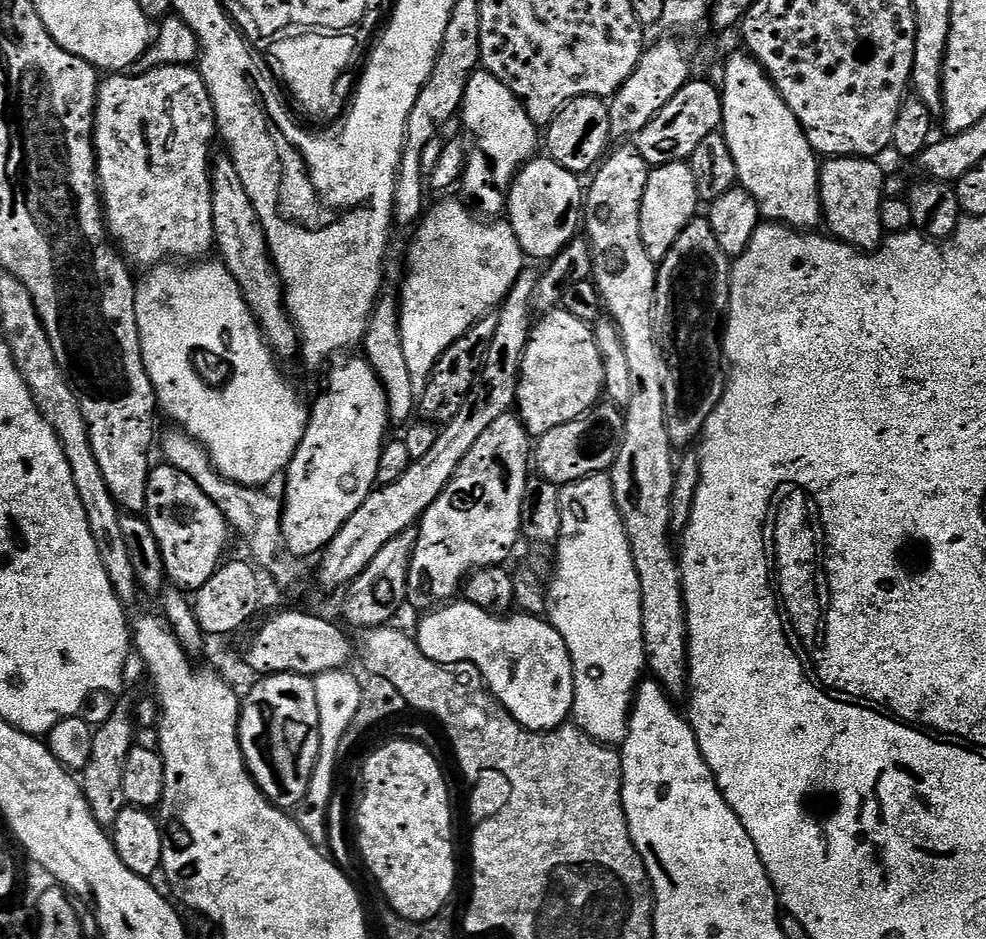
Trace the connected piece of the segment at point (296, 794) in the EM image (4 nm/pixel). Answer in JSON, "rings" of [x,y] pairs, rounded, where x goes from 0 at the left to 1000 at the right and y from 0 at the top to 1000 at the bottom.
{"rings":[[[295,716],[269,719],[245,745],[243,760],[243,798],[252,822],[275,856],[289,863],[299,862],[306,854],[314,837],[314,829],[325,805],[325,770],[323,769],[323,743],[320,729],[311,720],[297,720]]]}

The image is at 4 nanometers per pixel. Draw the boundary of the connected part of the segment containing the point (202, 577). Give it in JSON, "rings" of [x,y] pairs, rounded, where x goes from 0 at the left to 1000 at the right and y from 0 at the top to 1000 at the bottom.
{"rings":[[[155,497],[150,505],[148,555],[155,562],[169,617],[180,626],[198,633],[223,604],[231,584],[233,563],[227,545],[205,526],[201,513],[178,498]]]}

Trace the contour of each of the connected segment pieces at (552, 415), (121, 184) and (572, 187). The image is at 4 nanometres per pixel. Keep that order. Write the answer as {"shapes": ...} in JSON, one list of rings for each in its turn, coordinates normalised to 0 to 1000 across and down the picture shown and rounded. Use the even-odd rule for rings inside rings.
{"shapes":[[[[571,327],[551,333],[543,342],[542,348],[535,356],[535,367],[527,391],[527,406],[523,416],[522,438],[531,450],[537,465],[552,464],[562,454],[570,454],[574,449],[582,449],[587,443],[603,435],[613,422],[613,398],[611,377],[606,377],[604,355],[594,342],[587,341]]],[[[163,68],[141,79],[114,79],[102,88],[97,102],[95,152],[110,250],[135,282],[143,281],[143,286],[149,288],[175,275],[195,279],[216,267],[219,250],[213,180],[217,169],[215,152],[221,149],[221,115],[198,71]]],[[[541,168],[528,179],[527,184],[523,186],[523,193],[519,195],[519,201],[515,208],[515,220],[513,223],[514,237],[518,239],[521,249],[527,259],[527,265],[531,267],[532,274],[551,279],[559,277],[577,260],[579,256],[585,255],[587,245],[590,243],[590,227],[592,224],[592,214],[594,212],[593,201],[588,200],[589,188],[583,183],[574,181],[566,177],[558,168]]]]}

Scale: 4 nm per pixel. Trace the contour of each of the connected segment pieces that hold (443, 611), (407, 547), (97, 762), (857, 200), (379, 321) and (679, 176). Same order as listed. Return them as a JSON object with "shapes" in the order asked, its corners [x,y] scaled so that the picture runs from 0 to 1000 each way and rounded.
{"shapes":[[[[472,639],[447,644],[431,656],[420,672],[428,696],[451,709],[463,709],[470,703],[480,707],[491,719],[494,736],[530,775],[557,780],[579,764],[584,742],[581,705],[573,681],[555,659],[530,654],[499,655]]],[[[419,560],[391,577],[371,607],[352,625],[352,633],[347,641],[347,656],[358,669],[392,668],[407,645],[411,644],[416,594],[423,580],[424,569],[425,563]]],[[[126,754],[112,759],[110,768],[102,775],[96,776],[91,807],[83,820],[83,838],[87,854],[100,878],[113,880],[120,871],[120,867],[124,867],[124,863],[128,859],[124,829],[128,821],[128,807],[136,796],[134,783],[137,780],[140,780],[139,772],[136,770],[131,755],[129,758]]],[[[846,166],[832,175],[832,225],[835,237],[837,240],[840,237],[839,246],[863,264],[870,264],[873,268],[879,269],[891,264],[899,251],[892,231],[892,220],[899,212],[897,202],[899,183],[896,183],[888,174],[889,171],[884,168]]],[[[390,310],[383,318],[377,331],[377,338],[373,340],[373,349],[369,353],[367,363],[368,382],[373,384],[373,389],[381,395],[387,411],[391,415],[391,428],[394,429],[394,445],[399,453],[413,453],[419,446],[418,438],[421,440],[424,435],[424,420],[420,415],[420,407],[416,403],[416,390],[412,386],[412,373],[408,368],[408,351],[406,350],[406,321],[407,316],[398,311]]],[[[701,174],[670,175],[658,182],[655,202],[651,207],[649,248],[661,277],[668,279],[673,276],[673,272],[682,265],[684,258],[688,258],[688,249],[696,245],[701,234],[707,233],[706,220],[711,220],[711,217]]]]}

